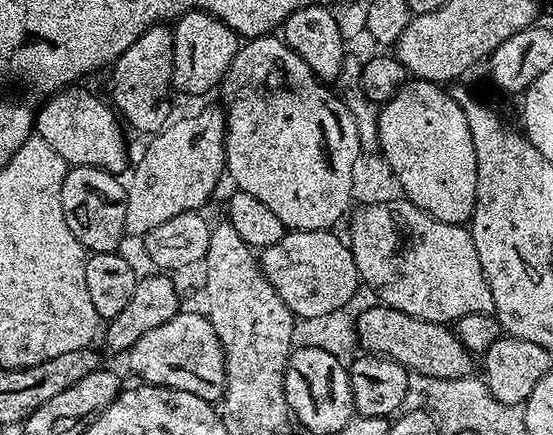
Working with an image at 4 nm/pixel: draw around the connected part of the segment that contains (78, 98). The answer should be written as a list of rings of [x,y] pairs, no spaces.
[[[81,87],[62,89],[38,109],[35,122],[36,136],[47,139],[47,144],[55,147],[55,151],[63,155],[63,159],[70,167],[85,166],[105,169],[114,175],[124,174],[130,161],[129,153],[125,150],[126,130],[118,114],[106,98],[104,101],[89,89],[77,88]]]

